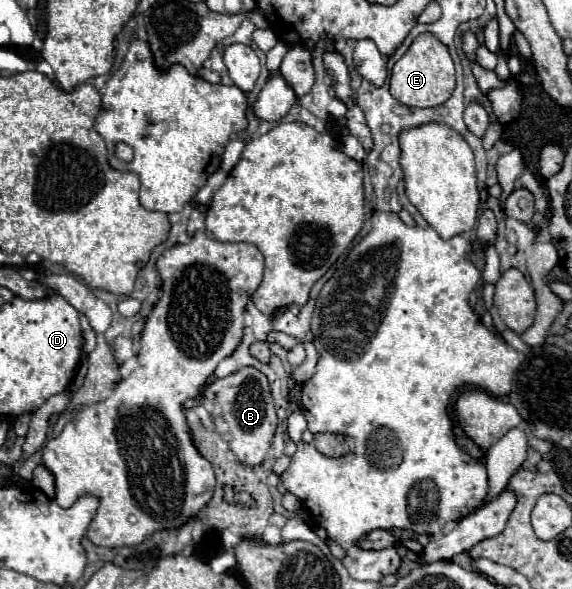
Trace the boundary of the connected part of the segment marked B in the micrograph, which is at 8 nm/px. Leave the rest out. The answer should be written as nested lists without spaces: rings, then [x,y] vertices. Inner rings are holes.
[[[241,368],[225,378],[211,382],[203,392],[201,402],[207,412],[213,414],[217,430],[227,440],[237,460],[257,466],[267,458],[267,450],[277,428],[277,414],[265,374],[261,374],[257,368]]]

